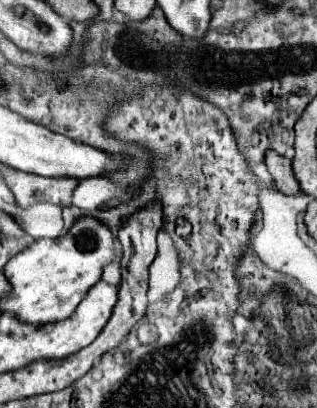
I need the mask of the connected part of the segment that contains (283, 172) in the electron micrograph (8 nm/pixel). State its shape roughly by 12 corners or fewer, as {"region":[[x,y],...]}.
{"region":[[270,150],[266,168],[284,194],[300,194],[288,158]]}

